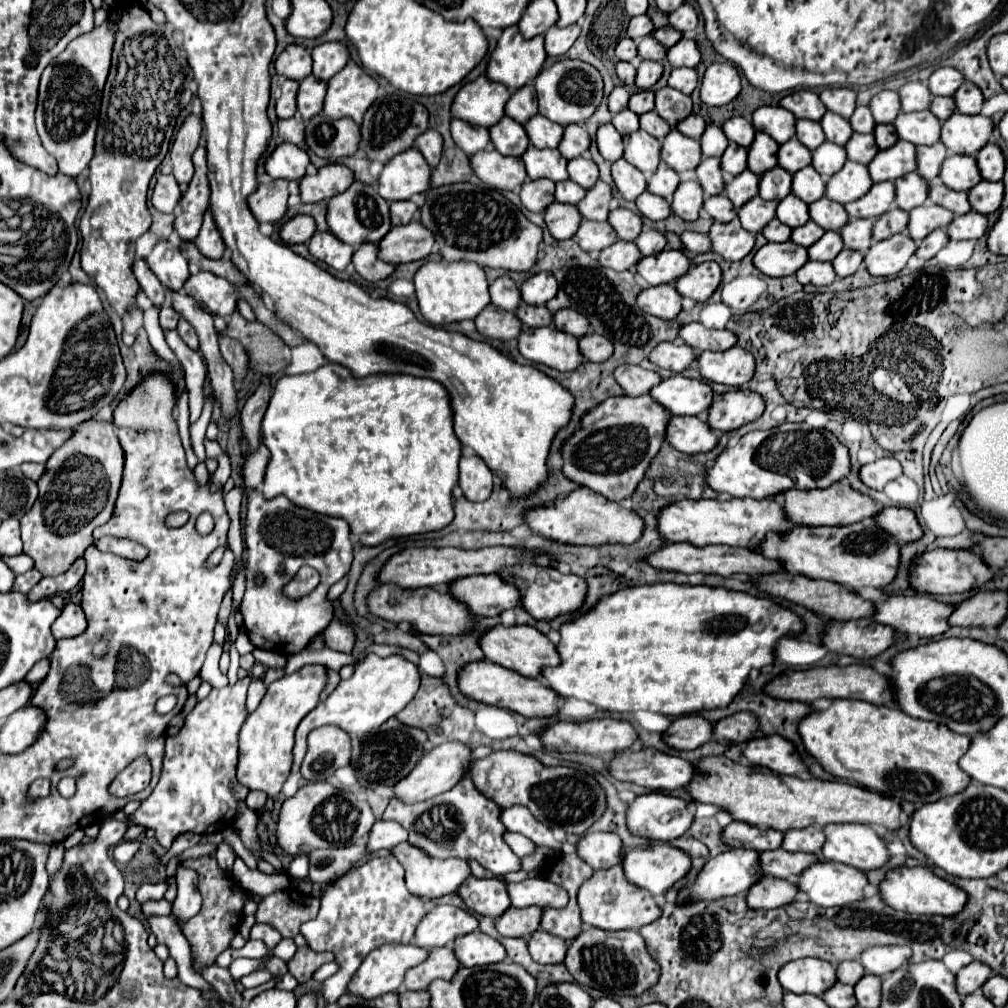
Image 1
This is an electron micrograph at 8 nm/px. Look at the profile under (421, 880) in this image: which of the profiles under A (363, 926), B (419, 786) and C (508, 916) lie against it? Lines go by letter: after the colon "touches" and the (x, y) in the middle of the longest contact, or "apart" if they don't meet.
A: touches (404, 879)
B: apart
C: apart

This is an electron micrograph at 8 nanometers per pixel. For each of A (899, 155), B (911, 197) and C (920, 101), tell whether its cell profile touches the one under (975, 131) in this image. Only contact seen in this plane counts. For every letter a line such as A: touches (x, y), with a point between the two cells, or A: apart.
A: apart
B: apart
C: apart

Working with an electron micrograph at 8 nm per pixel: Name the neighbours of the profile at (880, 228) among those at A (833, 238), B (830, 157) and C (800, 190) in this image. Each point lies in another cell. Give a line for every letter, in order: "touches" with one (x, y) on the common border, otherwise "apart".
A: apart
B: apart
C: apart

